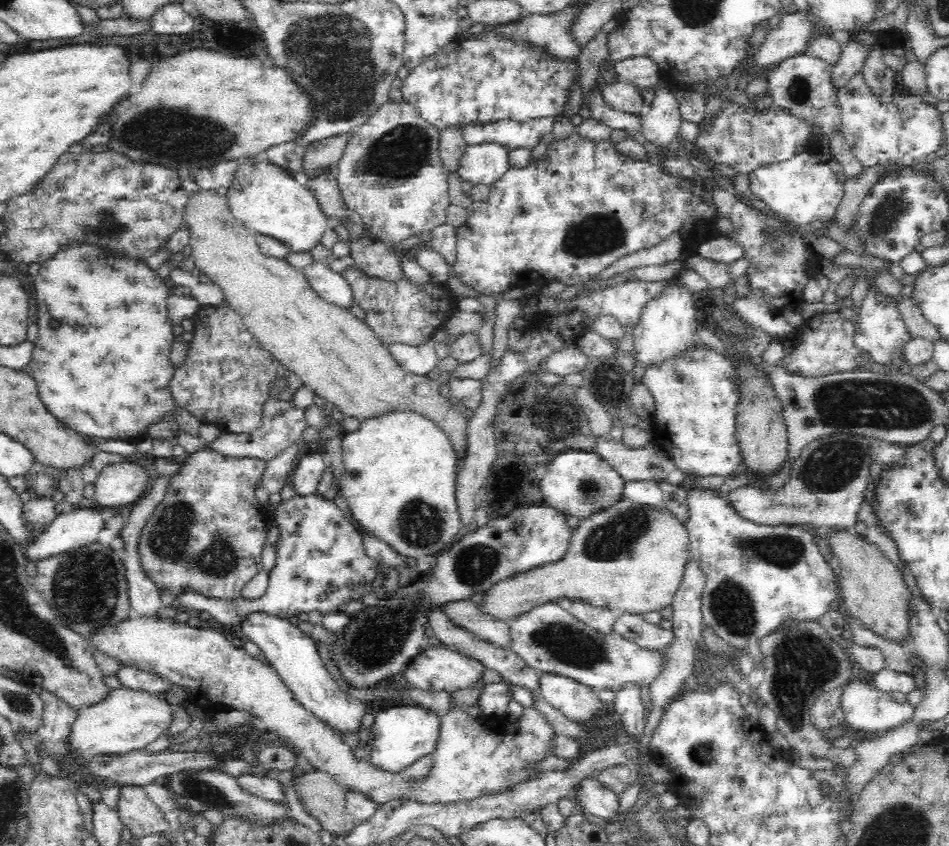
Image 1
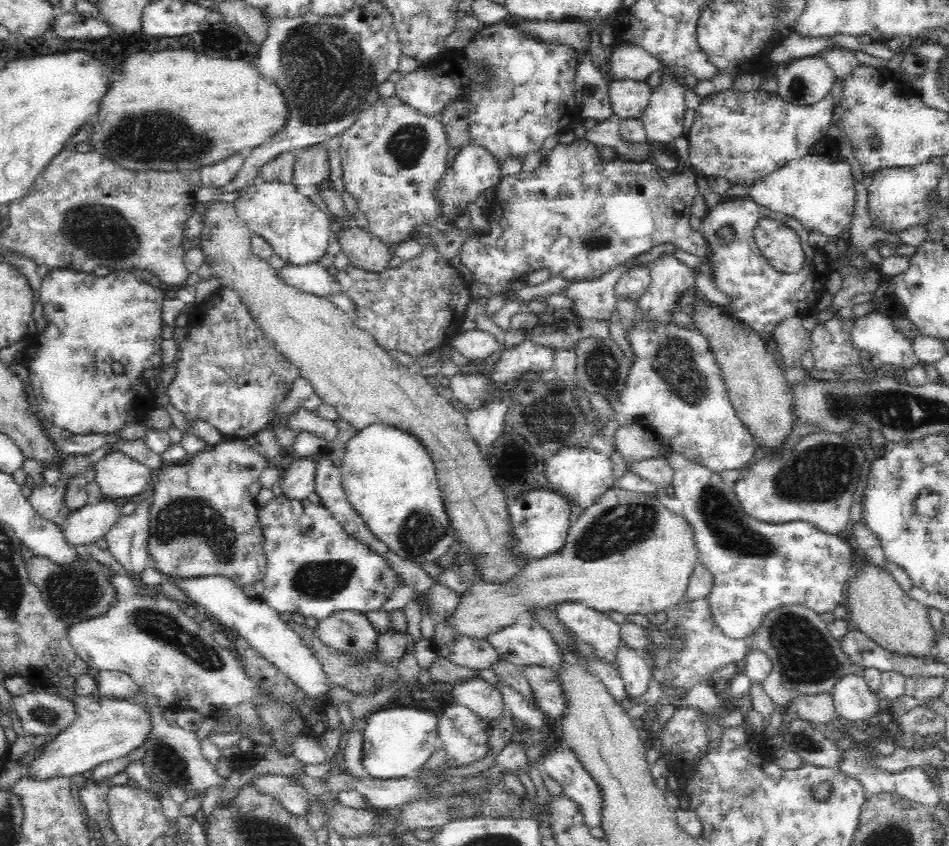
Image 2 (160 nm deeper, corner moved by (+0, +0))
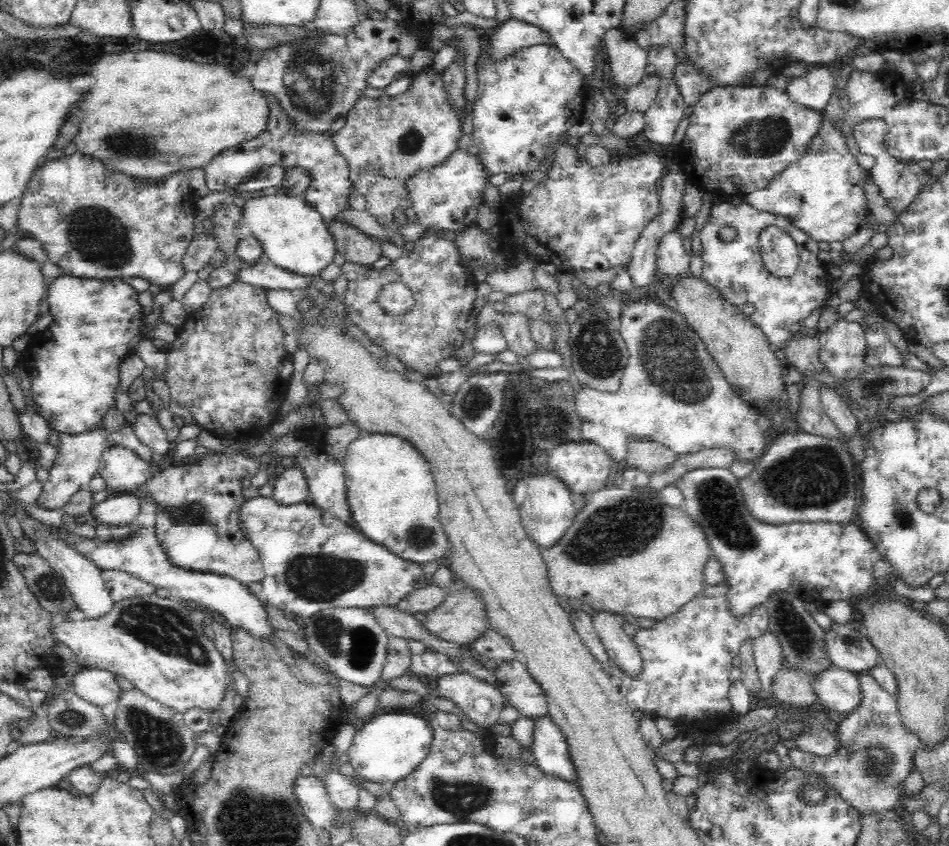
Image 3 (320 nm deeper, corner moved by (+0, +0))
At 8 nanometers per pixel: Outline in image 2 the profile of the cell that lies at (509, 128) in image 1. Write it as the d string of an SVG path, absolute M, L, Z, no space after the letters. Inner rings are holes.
M504 22L487 25L474 33L463 48L466 57L474 63L486 65L492 71L489 90L472 88L468 94L469 143L486 148L498 161L510 155L524 160L529 153L540 151L544 141L553 135L573 130L575 121L580 119L580 106L575 100L575 76L578 70L578 56L565 44L544 41L530 31L520 27L507 26Z

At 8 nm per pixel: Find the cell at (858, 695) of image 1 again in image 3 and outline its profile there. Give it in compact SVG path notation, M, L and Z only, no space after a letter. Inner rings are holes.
M831 669L822 677L811 680L814 691L818 694L818 700L822 709L834 710L834 712L842 712L842 714L850 714L856 710L862 702L862 689L860 688L859 674L842 671L839 669Z

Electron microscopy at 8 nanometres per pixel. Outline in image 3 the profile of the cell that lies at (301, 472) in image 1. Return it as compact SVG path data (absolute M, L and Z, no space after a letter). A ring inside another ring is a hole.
M288 462L285 471L275 480L272 488L272 497L285 505L303 503L310 498L304 469L292 462Z

